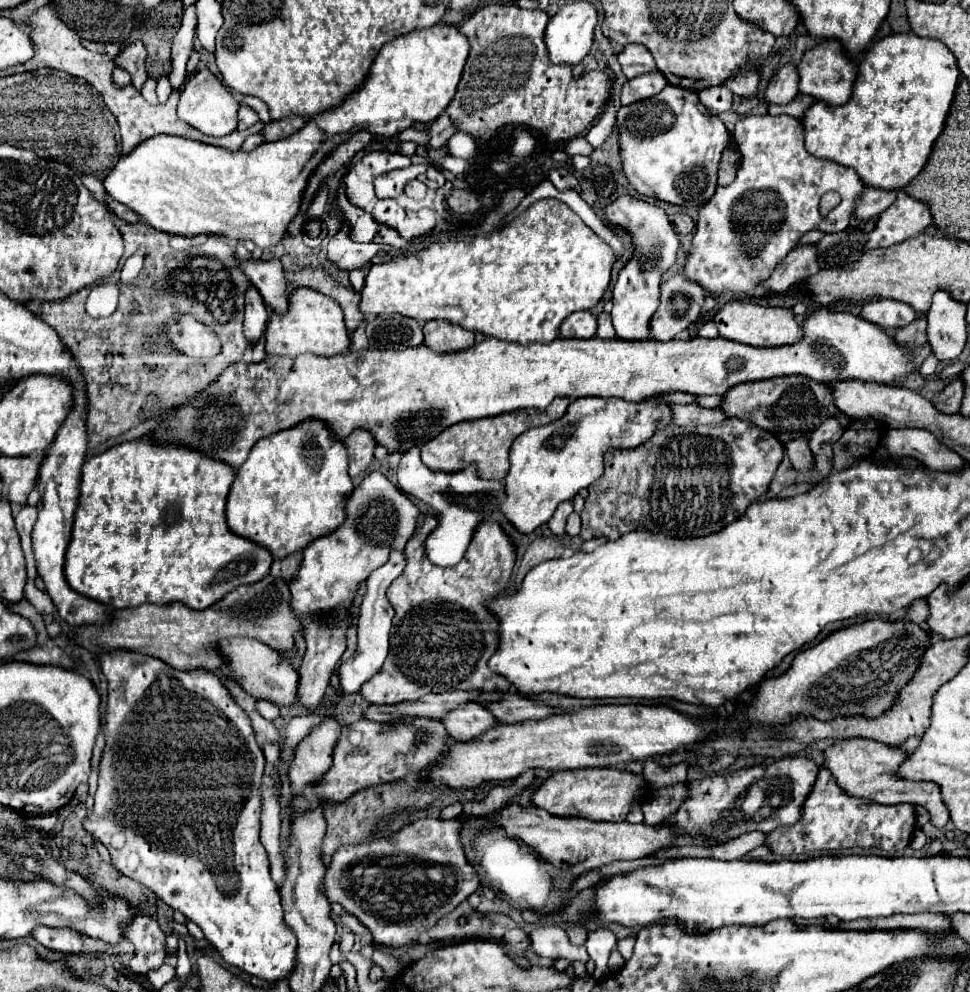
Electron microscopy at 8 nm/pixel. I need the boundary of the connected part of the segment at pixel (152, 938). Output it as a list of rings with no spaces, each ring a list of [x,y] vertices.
[[[137,915],[123,927],[123,937],[135,945],[135,953],[129,961],[129,969],[145,975],[149,969],[163,965],[167,955],[167,935],[151,915]]]

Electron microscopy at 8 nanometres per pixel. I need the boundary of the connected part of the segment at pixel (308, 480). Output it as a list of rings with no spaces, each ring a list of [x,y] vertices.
[[[303,419],[301,423],[263,437],[253,445],[247,461],[237,469],[235,481],[227,495],[227,523],[237,535],[267,547],[273,557],[287,557],[305,549],[309,541],[335,531],[347,517],[347,499],[353,493],[353,481],[347,473],[349,453],[345,441],[335,439],[331,427],[321,419]]]

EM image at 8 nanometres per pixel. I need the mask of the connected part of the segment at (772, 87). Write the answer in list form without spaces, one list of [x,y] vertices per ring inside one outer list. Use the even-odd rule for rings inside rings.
[[[789,61],[769,81],[765,99],[769,103],[783,105],[783,103],[789,103],[797,95],[797,89],[799,89],[799,71],[797,71],[797,65],[793,61]]]

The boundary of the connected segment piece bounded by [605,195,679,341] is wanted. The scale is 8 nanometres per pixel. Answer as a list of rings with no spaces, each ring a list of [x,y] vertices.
[[[621,195],[605,207],[607,219],[621,227],[633,243],[633,255],[627,265],[619,271],[617,283],[613,287],[613,327],[619,339],[651,339],[649,317],[659,305],[659,285],[663,275],[673,267],[679,249],[679,237],[675,225],[667,219],[665,211],[657,205],[641,201],[631,195]]]

